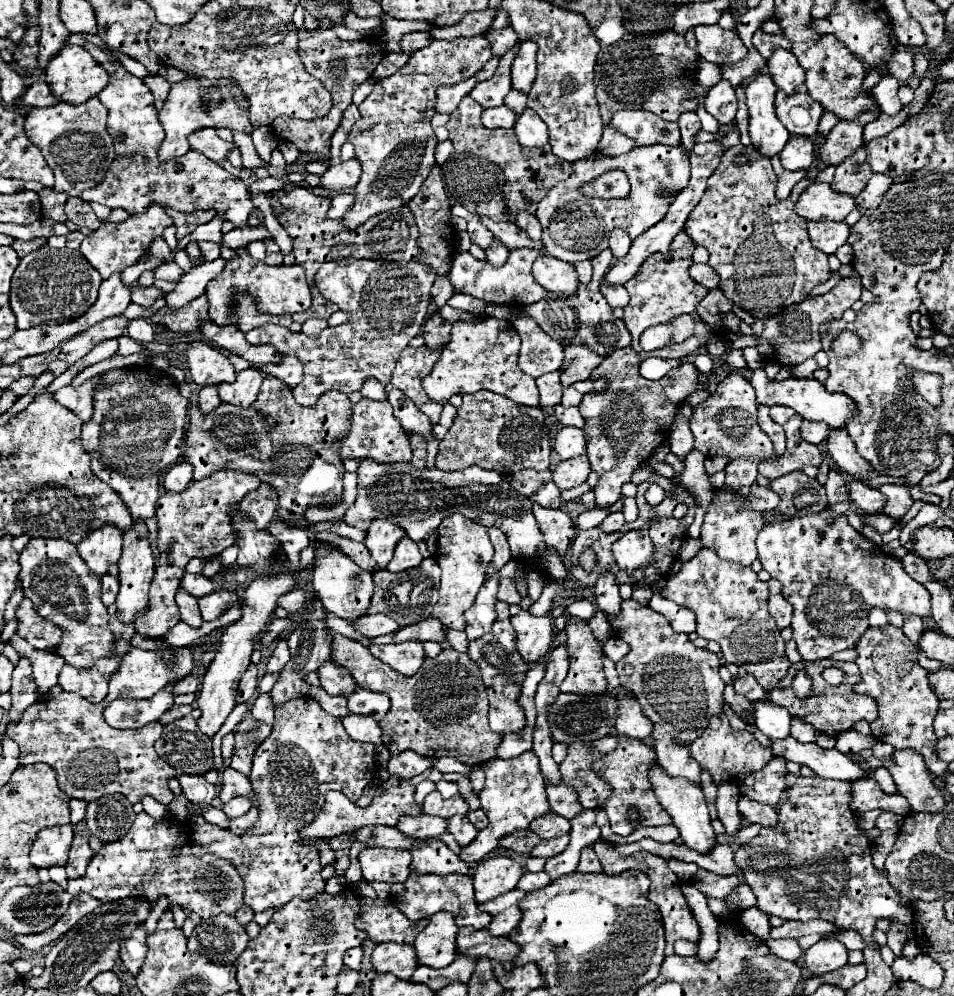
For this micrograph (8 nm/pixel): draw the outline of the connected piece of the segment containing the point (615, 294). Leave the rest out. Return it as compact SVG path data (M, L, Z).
M600 285L602 295L606 297L610 307L626 307L628 305L628 291L624 289L624 285Z

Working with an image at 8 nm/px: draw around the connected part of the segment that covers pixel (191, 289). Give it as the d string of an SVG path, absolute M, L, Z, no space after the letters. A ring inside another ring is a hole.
M220 257L216 261L204 263L202 267L190 269L186 275L182 275L176 289L166 295L166 307L168 309L180 309L180 307L188 305L192 299L200 297L208 285L208 281L216 279L222 273L224 265L226 265L226 259Z

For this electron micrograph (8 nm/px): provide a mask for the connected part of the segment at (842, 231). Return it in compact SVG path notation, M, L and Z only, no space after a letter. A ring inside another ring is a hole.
M808 221L808 235L816 249L830 255L846 243L850 231L844 221Z

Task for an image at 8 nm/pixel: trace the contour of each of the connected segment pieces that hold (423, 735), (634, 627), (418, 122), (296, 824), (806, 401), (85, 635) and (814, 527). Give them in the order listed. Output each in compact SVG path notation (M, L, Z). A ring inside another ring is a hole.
M330 631L330 649L332 649L332 661L344 669L348 669L352 673L352 677L356 679L356 683L368 691L378 691L378 693L386 693L392 701L390 711L384 715L384 719L380 721L382 725L382 741L388 747L390 753L400 753L400 749L412 749L424 757L456 757L458 761L466 763L466 765L482 765L488 759L496 757L496 745L500 743L500 735L492 733L488 727L488 699L486 699L486 687L482 683L480 677L480 669L478 665L474 665L470 661L470 657L466 653L458 653L454 649L444 649L438 657L434 659L426 659L422 669L412 675L412 677L404 677L398 671L390 669L388 665L384 665L382 661L378 661L376 657L372 657L372 653L368 651L368 647L364 647L360 641L356 639L348 639L340 633Z
M634 599L622 601L622 613L620 617L616 617L616 621L610 621L610 625L614 633L630 645L628 655L616 663L616 671L620 677L620 685L636 695L644 715L654 723L652 739L654 739L654 751L658 755L660 769L670 777L684 777L700 785L700 771L702 771L700 765L692 761L692 755L688 753L688 749L680 749L676 747L676 743L692 743L708 727L710 717L722 713L722 703L724 703L722 691L726 683L718 675L718 667L720 667L718 655L712 651L700 651L696 645L690 643L688 635L676 633L664 615L654 613L648 605L640 605Z
M484 35L456 37L456 41L436 41L434 39L428 47L414 51L402 69L398 69L390 77L380 79L374 85L374 91L358 105L358 109L362 113L360 121L356 121L352 131L348 133L348 141L356 147L356 159L362 163L362 177L360 177L358 187L352 189L352 193L356 195L356 203L344 215L346 227L356 229L358 225L362 225L364 221L368 221L372 215L376 215L380 211L390 211L400 205L406 205L418 193L422 181L428 177L430 169L436 165L434 153L436 153L438 139L436 139L432 123L430 123L432 115L436 113L436 89L440 85L456 85L468 77L474 77L484 67L490 53L492 51L490 51L488 39Z
M314 697L288 701L288 705L276 709L272 733L254 753L250 781L260 797L260 817L256 829L238 836L206 823L202 817L192 817L192 841L236 865L246 883L246 905L254 911L280 907L294 895L308 897L324 889L318 849L314 845L304 846L297 842L301 839L298 831L312 821L316 809L324 805L324 795L330 789L336 789L350 797L350 801L358 801L364 787L374 777L376 765L372 743L350 739L342 721L328 715Z
M764 367L756 369L752 379L750 379L752 387L756 389L756 397L758 397L758 403L764 403L764 405L786 405L786 407L792 407L796 413L800 413L804 419L808 421L824 421L828 423L832 429L844 429L846 423L856 417L858 413L858 407L856 403L844 395L844 393L830 393L826 391L826 387L816 381L816 379L796 379L796 377L790 377L790 379L784 379L784 381L770 381L764 373Z
M42 537L30 539L24 551L20 553L20 581L22 581L24 595L32 599L38 613L44 619L64 629L62 643L56 647L54 653L60 653L66 659L66 663L74 667L90 667L98 657L110 655L114 635L108 629L108 613L106 613L104 603L100 601L100 579L88 573L88 567L84 565L84 561L80 561L80 555L76 553L76 545L64 539L42 539Z
M830 507L820 513L808 513L808 517L786 519L780 525L766 525L758 533L756 547L762 567L772 575L772 579L782 583L782 595L794 607L790 627L794 631L798 653L804 661L826 659L836 651L854 647L868 629L868 613L872 607L880 607L882 611L898 611L902 615L930 615L928 589L904 571L900 559L884 553L876 543L854 531L846 515L836 515Z

